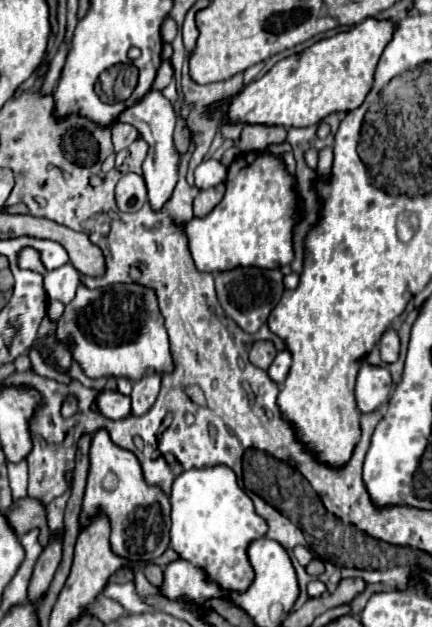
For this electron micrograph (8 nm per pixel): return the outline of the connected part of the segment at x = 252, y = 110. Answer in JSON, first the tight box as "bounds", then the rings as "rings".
{"bounds":[226,18,396,128],"rings":[[[366,18],[348,32],[318,40],[300,54],[276,62],[270,72],[248,84],[226,104],[230,122],[304,128],[318,124],[332,112],[356,110],[372,88],[376,64],[384,46],[392,40],[394,28],[396,24],[390,20]]]}

